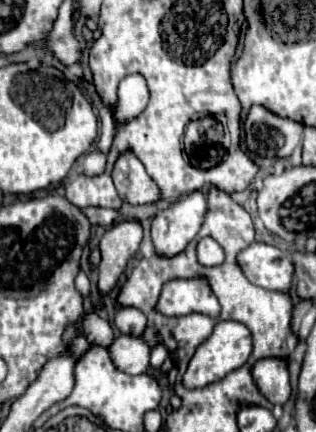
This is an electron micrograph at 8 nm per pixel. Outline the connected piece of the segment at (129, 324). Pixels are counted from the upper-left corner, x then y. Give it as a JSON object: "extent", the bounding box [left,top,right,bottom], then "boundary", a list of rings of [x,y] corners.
{"extent":[115,306,147,336],"boundary":[[[129,306],[129,308],[121,308],[115,316],[115,326],[121,332],[133,332],[133,336],[141,336],[145,326],[147,326],[147,318],[141,310]]]}

